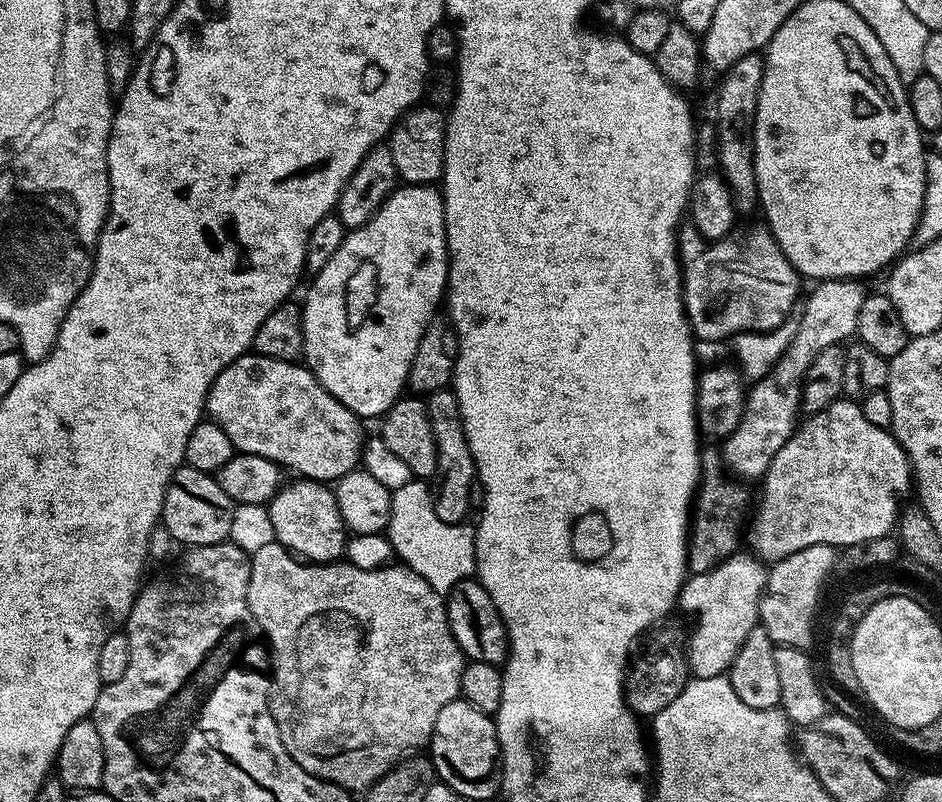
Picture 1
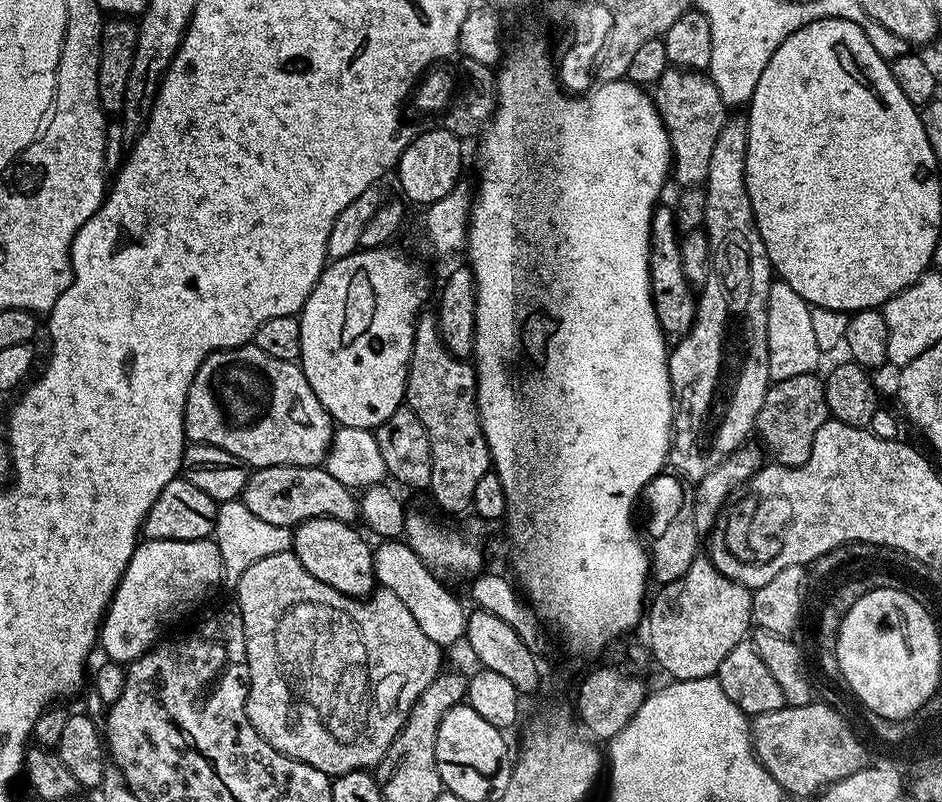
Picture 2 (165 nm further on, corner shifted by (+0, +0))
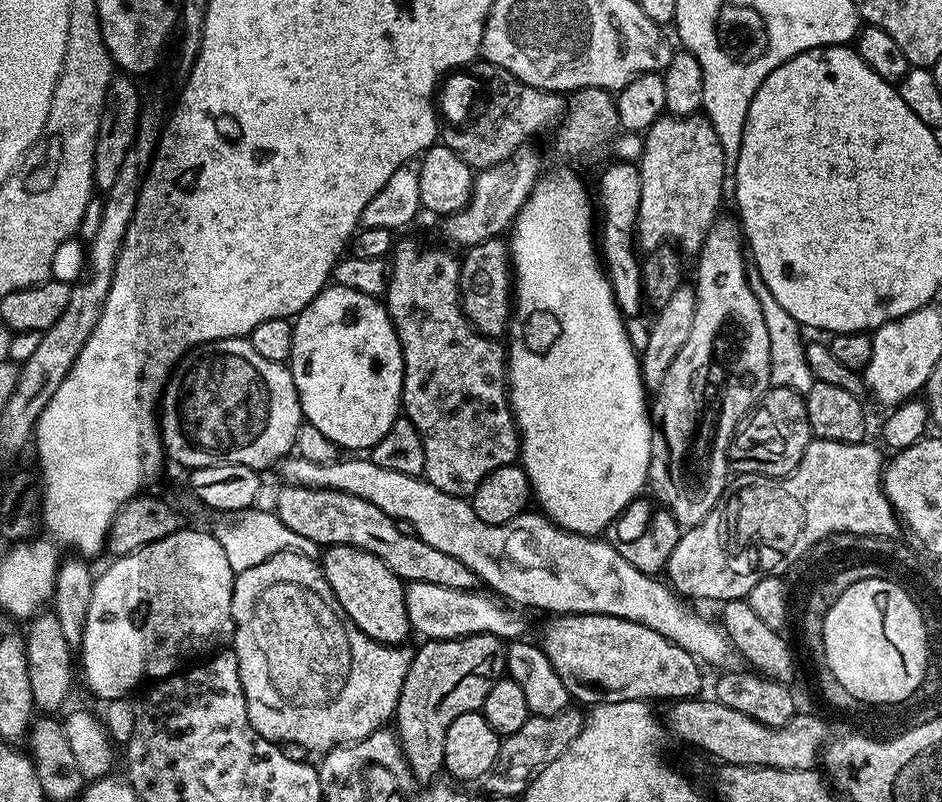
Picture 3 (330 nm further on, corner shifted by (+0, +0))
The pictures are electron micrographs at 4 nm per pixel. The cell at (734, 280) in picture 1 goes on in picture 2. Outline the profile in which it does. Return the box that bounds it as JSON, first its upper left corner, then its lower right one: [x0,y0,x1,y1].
[648,206,698,338]

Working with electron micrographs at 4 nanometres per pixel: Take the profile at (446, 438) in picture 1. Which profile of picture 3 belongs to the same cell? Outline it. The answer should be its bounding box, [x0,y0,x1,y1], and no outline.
[386,240,520,498]

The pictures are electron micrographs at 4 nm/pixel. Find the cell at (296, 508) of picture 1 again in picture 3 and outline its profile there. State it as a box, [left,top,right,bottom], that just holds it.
[322,544,410,646]

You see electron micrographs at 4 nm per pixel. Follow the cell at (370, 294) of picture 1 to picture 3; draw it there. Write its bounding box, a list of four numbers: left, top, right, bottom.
[290,282,404,450]

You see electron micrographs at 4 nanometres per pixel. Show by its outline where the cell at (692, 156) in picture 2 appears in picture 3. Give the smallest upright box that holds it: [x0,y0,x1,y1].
[636,114,726,254]

